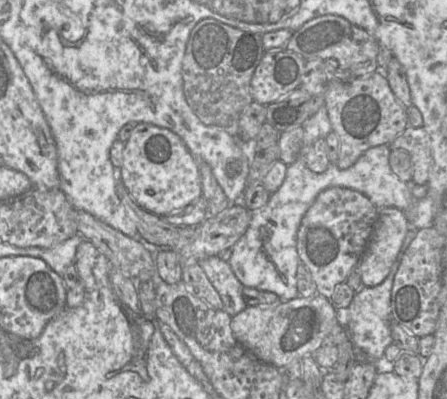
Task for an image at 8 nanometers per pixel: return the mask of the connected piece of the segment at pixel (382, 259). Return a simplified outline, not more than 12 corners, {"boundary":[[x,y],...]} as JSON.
{"boundary":[[395,207],[378,221],[360,260],[364,287],[389,275],[410,224]]}

